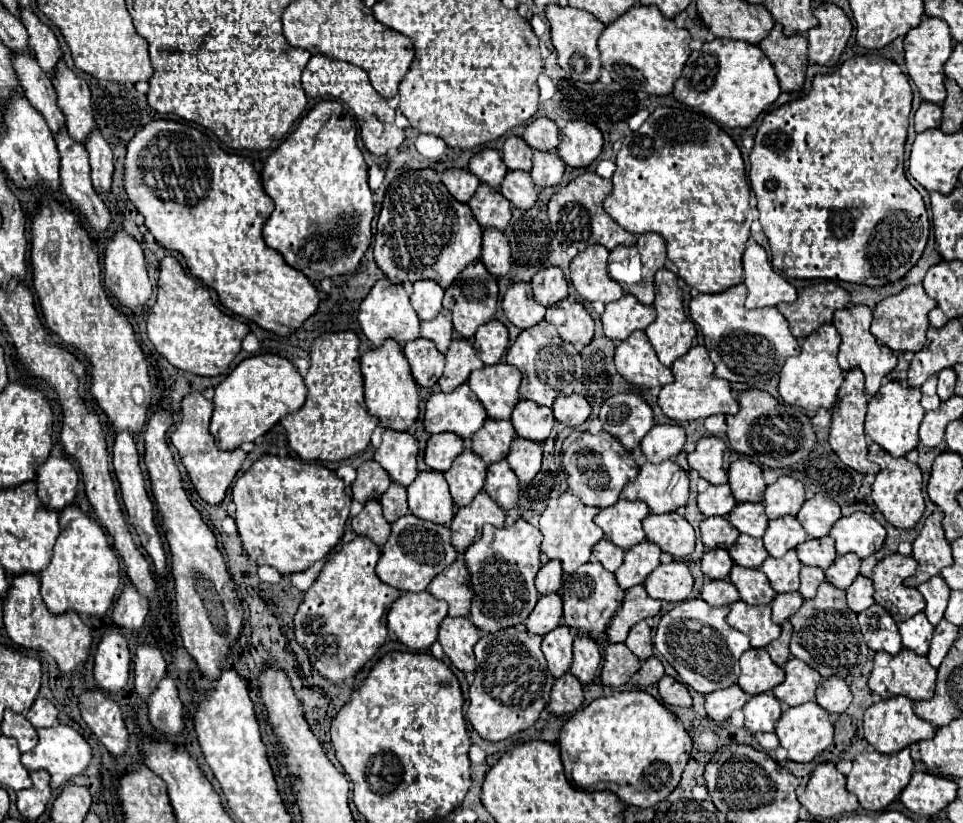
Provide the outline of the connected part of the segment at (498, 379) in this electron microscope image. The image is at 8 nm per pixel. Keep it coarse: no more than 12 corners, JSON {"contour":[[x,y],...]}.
{"contour":[[507,362],[471,372],[467,384],[493,420],[511,418],[521,376]]}

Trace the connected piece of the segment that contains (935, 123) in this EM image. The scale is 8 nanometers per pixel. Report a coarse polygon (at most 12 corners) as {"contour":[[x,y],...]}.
{"contour":[[921,102],[915,112],[915,130],[941,126],[941,106]]}

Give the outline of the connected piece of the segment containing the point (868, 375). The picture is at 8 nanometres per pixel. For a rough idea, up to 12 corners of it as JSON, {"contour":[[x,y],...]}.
{"contour":[[867,306],[837,310],[839,366],[859,368],[875,396],[897,366],[893,350],[869,332]]}

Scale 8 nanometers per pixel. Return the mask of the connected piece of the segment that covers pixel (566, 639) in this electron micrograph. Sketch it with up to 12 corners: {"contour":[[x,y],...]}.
{"contour":[[559,626],[543,636],[549,672],[569,672],[573,634]]}

